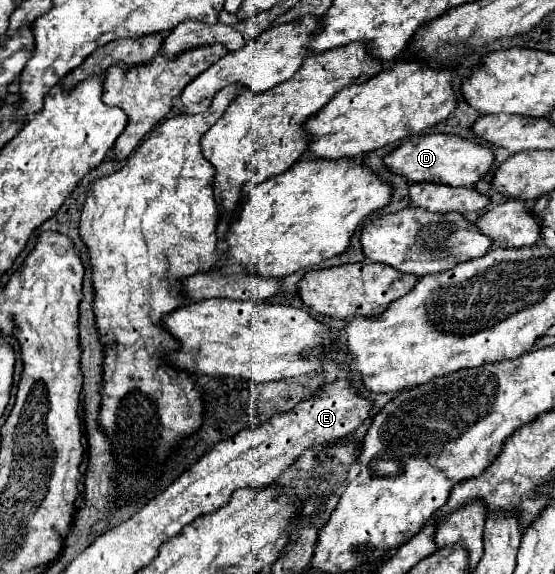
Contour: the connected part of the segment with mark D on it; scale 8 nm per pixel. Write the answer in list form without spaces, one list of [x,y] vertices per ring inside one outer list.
[[[415,135],[405,139],[397,149],[383,157],[385,167],[407,179],[409,183],[433,181],[449,187],[473,187],[493,165],[493,153],[487,147],[471,143],[455,135]]]

